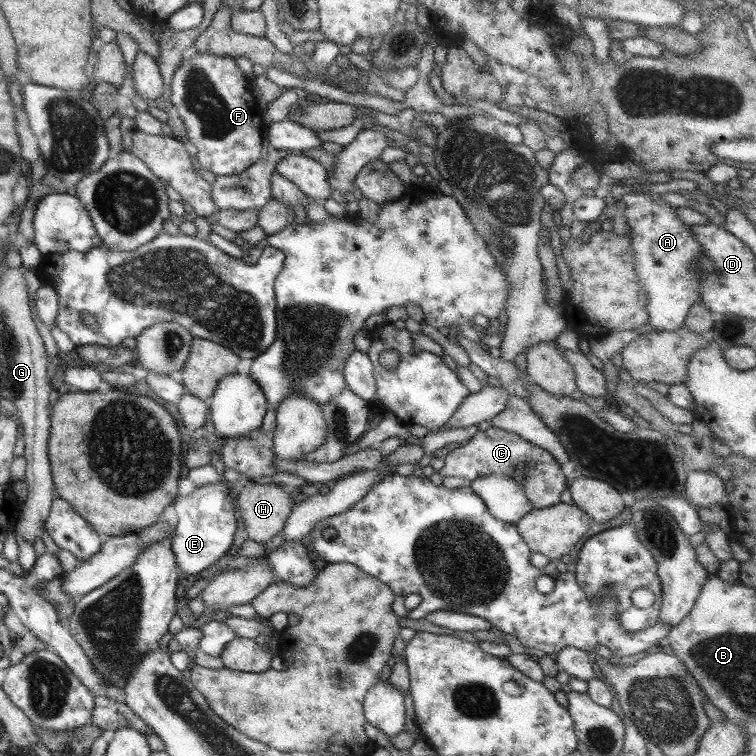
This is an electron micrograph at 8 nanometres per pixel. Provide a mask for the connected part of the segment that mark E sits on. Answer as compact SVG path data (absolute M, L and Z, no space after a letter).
M226 482L206 484L189 495L178 497L173 504L178 516L176 532L172 538L172 553L180 572L195 575L212 566L230 550L237 530L236 508Z

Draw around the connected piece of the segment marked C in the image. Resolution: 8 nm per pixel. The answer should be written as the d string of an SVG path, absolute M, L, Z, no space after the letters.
M490 427L477 434L444 457L444 467L438 472L444 477L474 480L494 474L510 477L525 491L525 497L534 509L550 507L562 503L560 496L569 487L570 473L563 468L554 456L544 448L523 440L518 434Z

